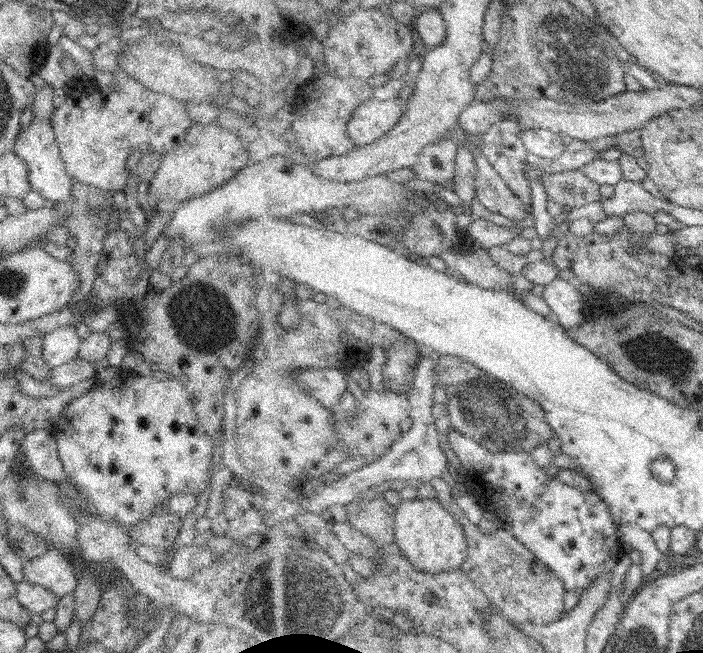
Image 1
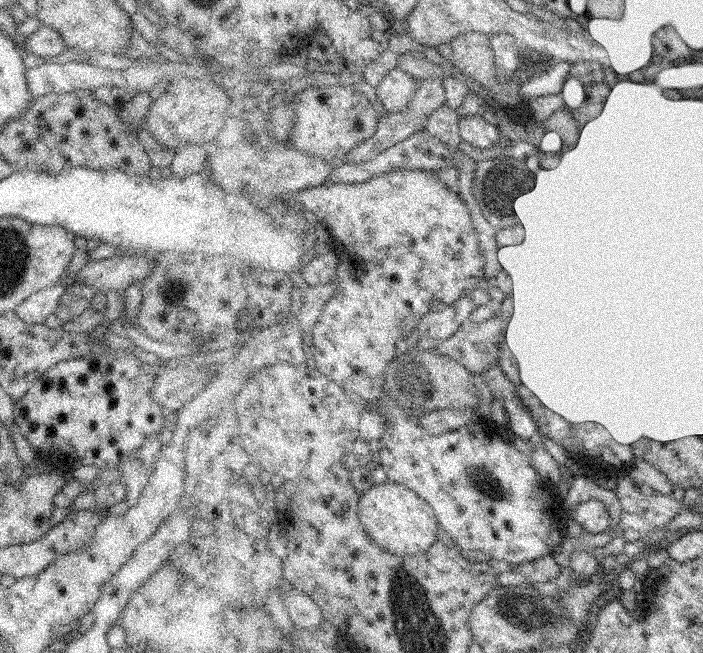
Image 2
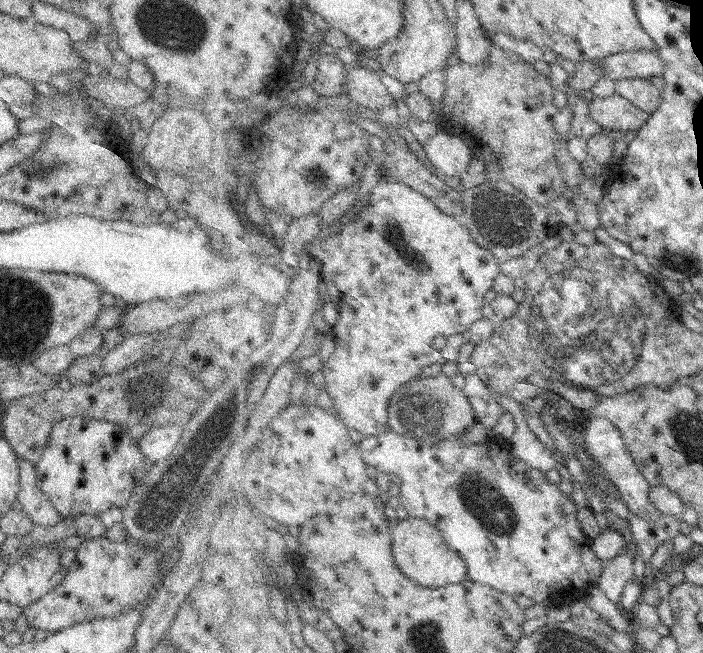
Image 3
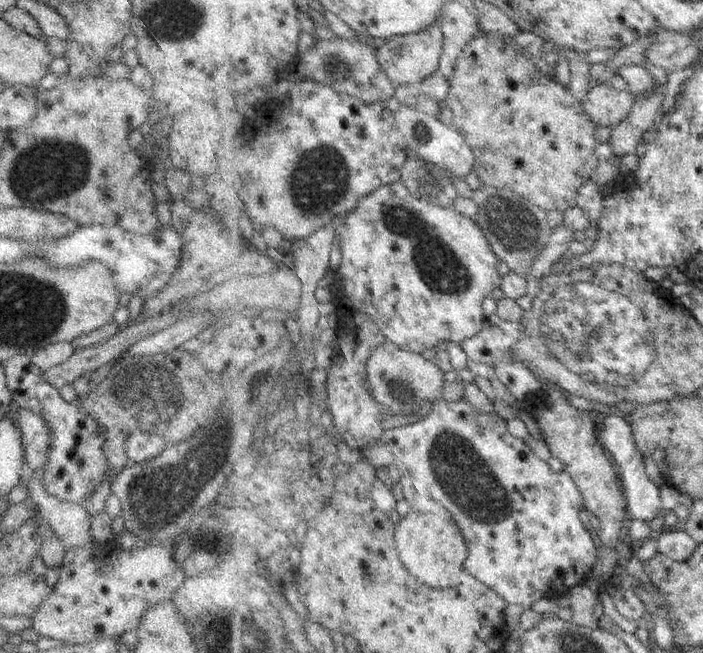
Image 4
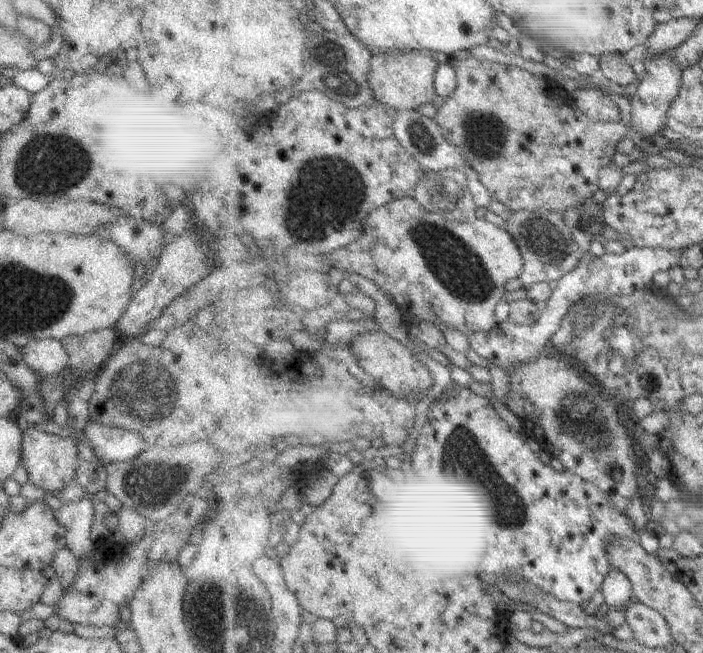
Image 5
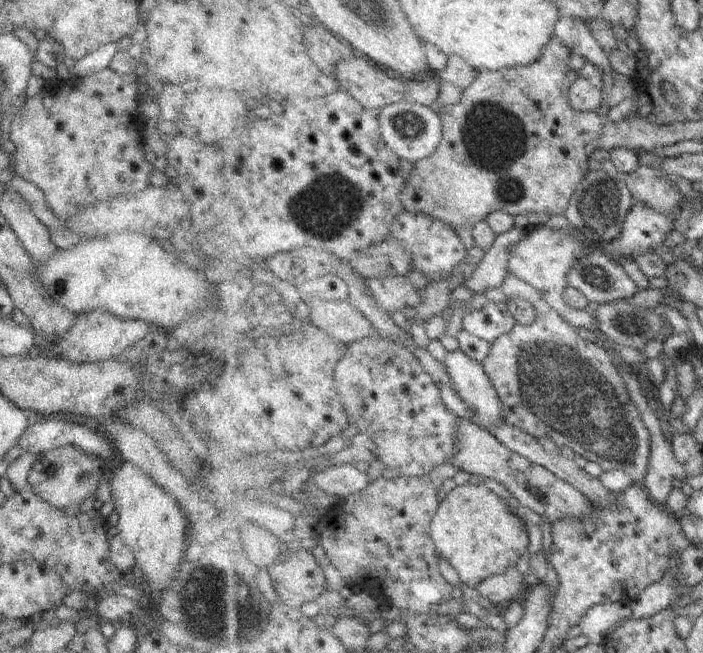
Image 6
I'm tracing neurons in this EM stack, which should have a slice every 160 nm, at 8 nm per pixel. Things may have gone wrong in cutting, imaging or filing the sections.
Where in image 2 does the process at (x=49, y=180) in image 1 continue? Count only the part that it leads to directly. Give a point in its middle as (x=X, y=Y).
(x=0, y=68)

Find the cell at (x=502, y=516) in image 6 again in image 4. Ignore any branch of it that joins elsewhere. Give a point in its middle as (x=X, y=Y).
(x=432, y=547)

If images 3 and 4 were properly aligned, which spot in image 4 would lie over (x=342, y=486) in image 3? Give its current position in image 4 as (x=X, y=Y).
(x=338, y=491)

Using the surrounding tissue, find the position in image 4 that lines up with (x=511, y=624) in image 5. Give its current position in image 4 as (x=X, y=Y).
(x=505, y=620)

